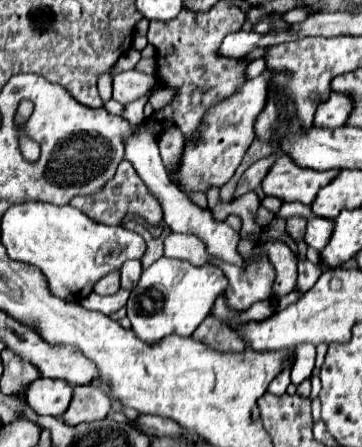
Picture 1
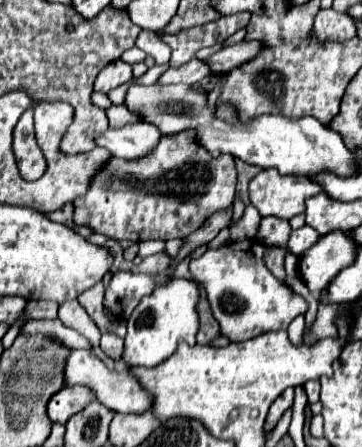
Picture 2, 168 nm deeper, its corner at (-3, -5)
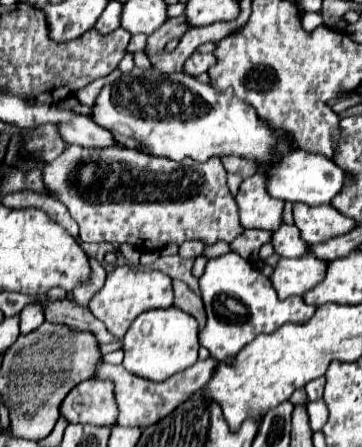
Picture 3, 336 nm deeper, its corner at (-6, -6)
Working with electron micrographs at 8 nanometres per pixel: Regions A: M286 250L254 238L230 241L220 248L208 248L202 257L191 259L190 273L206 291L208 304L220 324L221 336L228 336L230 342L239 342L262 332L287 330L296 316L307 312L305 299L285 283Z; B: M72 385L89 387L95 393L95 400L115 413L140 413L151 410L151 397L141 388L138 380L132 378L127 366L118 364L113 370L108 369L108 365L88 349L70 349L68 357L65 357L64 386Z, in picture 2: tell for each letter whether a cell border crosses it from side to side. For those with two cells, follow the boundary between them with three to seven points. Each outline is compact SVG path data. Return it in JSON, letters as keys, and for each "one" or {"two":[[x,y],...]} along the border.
{"A":{"two":[[271,248],[266,252],[264,262],[271,273],[277,279],[284,282]]},"B":"one"}

